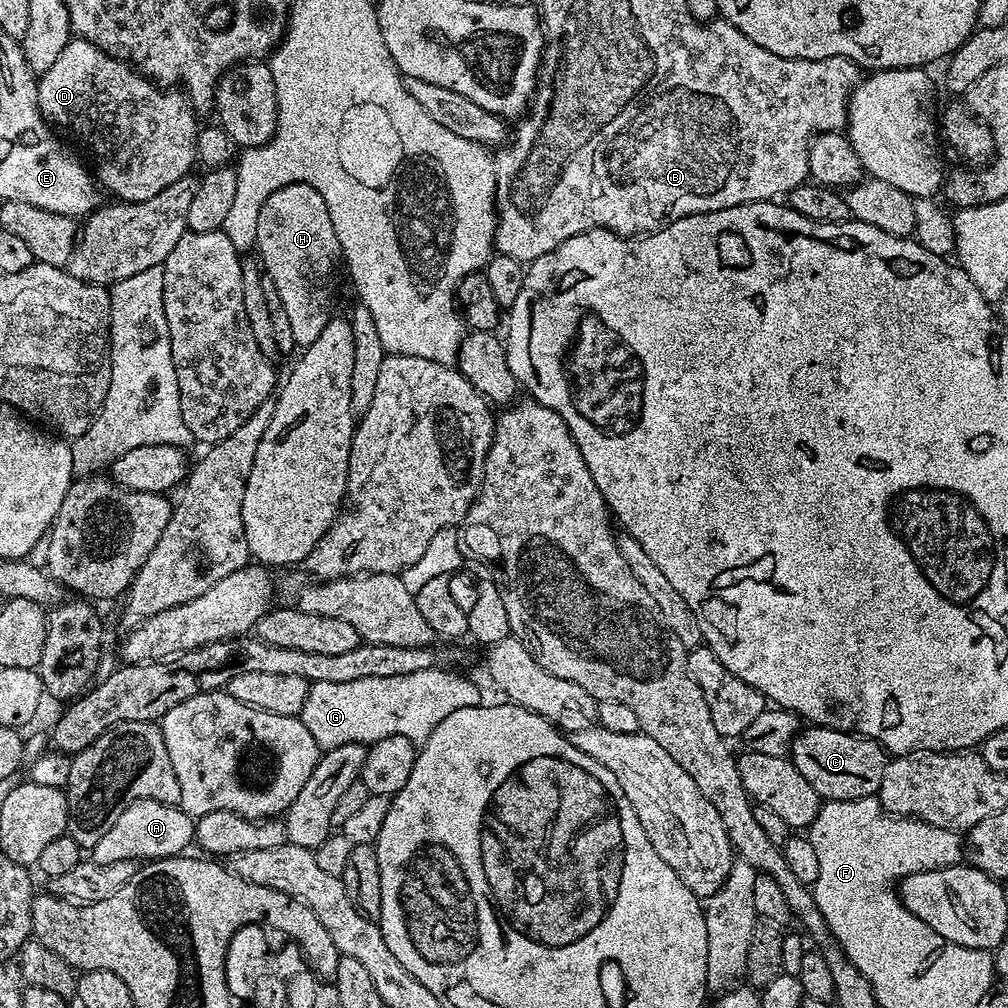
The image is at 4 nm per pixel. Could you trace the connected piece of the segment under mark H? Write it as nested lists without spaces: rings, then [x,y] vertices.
[[[287,184],[274,190],[258,214],[255,247],[260,248],[263,271],[274,282],[278,298],[282,298],[282,310],[286,310],[290,330],[294,330],[294,342],[297,346],[312,344],[330,318],[332,275],[340,250],[322,194],[308,184]]]

